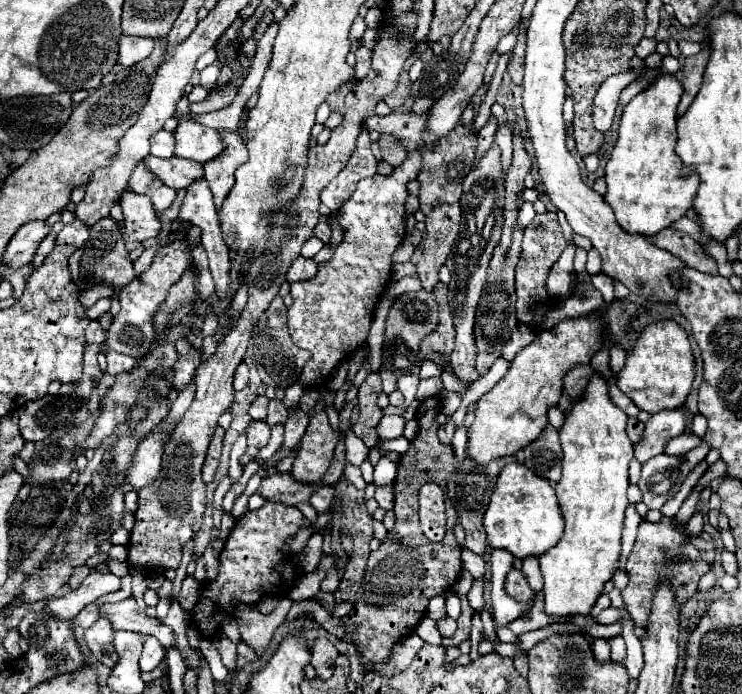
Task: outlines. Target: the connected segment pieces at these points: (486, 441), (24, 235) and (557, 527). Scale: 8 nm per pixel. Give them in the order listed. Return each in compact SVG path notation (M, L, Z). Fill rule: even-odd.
M599 313L565 319L549 331L535 335L533 343L521 349L509 365L505 377L477 401L477 417L469 427L467 455L477 463L513 455L535 441L547 425L547 411L557 407L563 393L565 373L591 357L603 347L603 319Z
M33 221L33 223L23 225L15 233L11 243L7 245L7 251L5 251L5 257L3 257L3 265L19 269L19 267L31 263L39 243L43 241L43 237L47 233L49 233L49 225L45 221Z
M507 463L497 479L497 487L489 499L489 507L483 517L483 529L493 549L505 549L517 559L541 557L563 535L563 515L555 497L555 489L545 479L539 479L523 467L523 463Z

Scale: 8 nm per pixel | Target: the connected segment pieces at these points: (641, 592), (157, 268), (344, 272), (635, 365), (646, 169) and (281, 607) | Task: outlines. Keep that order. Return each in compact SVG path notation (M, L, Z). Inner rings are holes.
M663 517L659 523L641 521L637 529L637 539L633 545L633 551L627 559L627 575L629 585L621 591L625 599L625 607L631 613L637 627L645 627L649 619L649 607L651 599L659 587L659 583L669 577L673 583L673 589L677 593L677 601L685 603L697 589L697 583L701 575L705 575L715 559L715 547L707 533L701 533L697 539L689 539L683 535L681 527L675 527L673 519Z
M175 239L169 245L161 247L155 257L151 267L137 275L131 283L127 283L123 287L123 291L119 293L119 303L121 303L121 311L119 315L113 319L109 331L107 331L107 341L105 345L109 345L113 351L117 353L125 353L131 355L135 359L139 359L143 353L149 351L149 347L155 343L155 313L159 311L161 303L165 301L171 285L175 281L181 279L181 275L191 267L191 249L187 239Z
M411 153L401 167L395 167L395 171L389 177L381 177L379 173L373 177L367 177L359 181L355 193L349 197L347 203L339 209L339 223L345 225L345 239L341 245L337 245L335 255L329 263L319 265L317 279L291 283L291 297L293 305L289 309L289 333L293 337L293 343L301 349L307 349L313 357L307 361L301 373L303 385L315 385L325 381L325 375L331 375L331 371L349 357L357 347L361 347L367 341L369 325L373 319L373 309L383 293L383 289L391 281L391 255L395 247L403 241L405 235L405 199L409 195L407 183L417 177L421 167L419 153Z
M657 321L649 325L637 339L633 351L627 355L625 367L617 375L617 387L637 405L637 409L651 415L663 409L679 409L695 379L695 357L687 333L675 321Z
M661 75L649 89L635 95L623 109L619 137L605 165L607 193L603 199L611 205L617 223L627 233L655 235L683 217L695 199L699 179L697 175L689 175L689 179L679 175L683 167L675 153L675 117L681 93L683 87L673 75Z
M285 597L279 601L273 613L261 615L255 607L239 607L235 621L239 625L243 641L253 647L253 651L261 657L263 655L263 637L273 637L275 629L285 621L285 615L291 607L291 601Z

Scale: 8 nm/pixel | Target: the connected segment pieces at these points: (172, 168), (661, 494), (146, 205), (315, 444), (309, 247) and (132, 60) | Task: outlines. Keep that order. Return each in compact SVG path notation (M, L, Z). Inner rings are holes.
M149 155L145 163L155 177L159 177L167 187L173 187L173 189L187 189L191 183L203 177L203 165L191 159L181 159L181 157L159 159Z
M701 441L699 447L691 449L685 455L671 457L671 455L657 455L643 463L639 489L643 493L643 503L649 509L661 509L665 501L673 499L679 491L685 477L691 473L691 469L705 459L709 453L709 445Z
M125 191L121 197L121 207L125 213L123 233L131 241L151 241L161 233L161 219L153 209L151 199L145 195L137 195L133 191Z
M325 411L317 413L311 419L299 443L299 451L293 461L291 475L295 475L295 479L299 479L301 483L319 485L321 477L329 469L339 437L341 437L341 431L329 427Z
M311 237L311 239L303 245L301 255L303 255L303 257L307 257L307 259L311 259L311 257L315 257L315 255L321 251L321 247L323 247L323 241L321 241L321 239L317 239L317 237Z
M123 35L119 41L119 63L123 67L131 67L139 61L143 61L147 55L153 51L153 39L143 39L143 37L131 37Z

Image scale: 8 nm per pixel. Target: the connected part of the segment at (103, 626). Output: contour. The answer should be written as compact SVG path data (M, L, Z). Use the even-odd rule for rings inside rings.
M101 617L97 623L93 623L85 631L85 641L101 665L113 667L117 663L119 655L117 655L115 645L113 645L113 627L111 627L107 617Z

